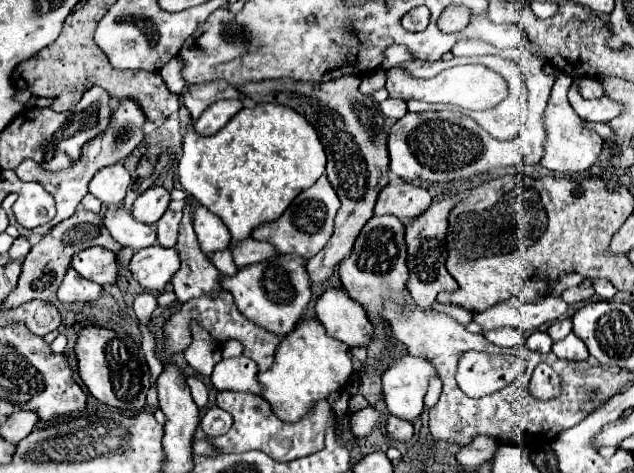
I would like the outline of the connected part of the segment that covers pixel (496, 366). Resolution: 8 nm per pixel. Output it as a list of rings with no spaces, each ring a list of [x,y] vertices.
[[[464,352],[458,362],[456,382],[458,388],[470,396],[480,398],[508,386],[516,376],[524,372],[524,362],[510,354],[482,354]]]

